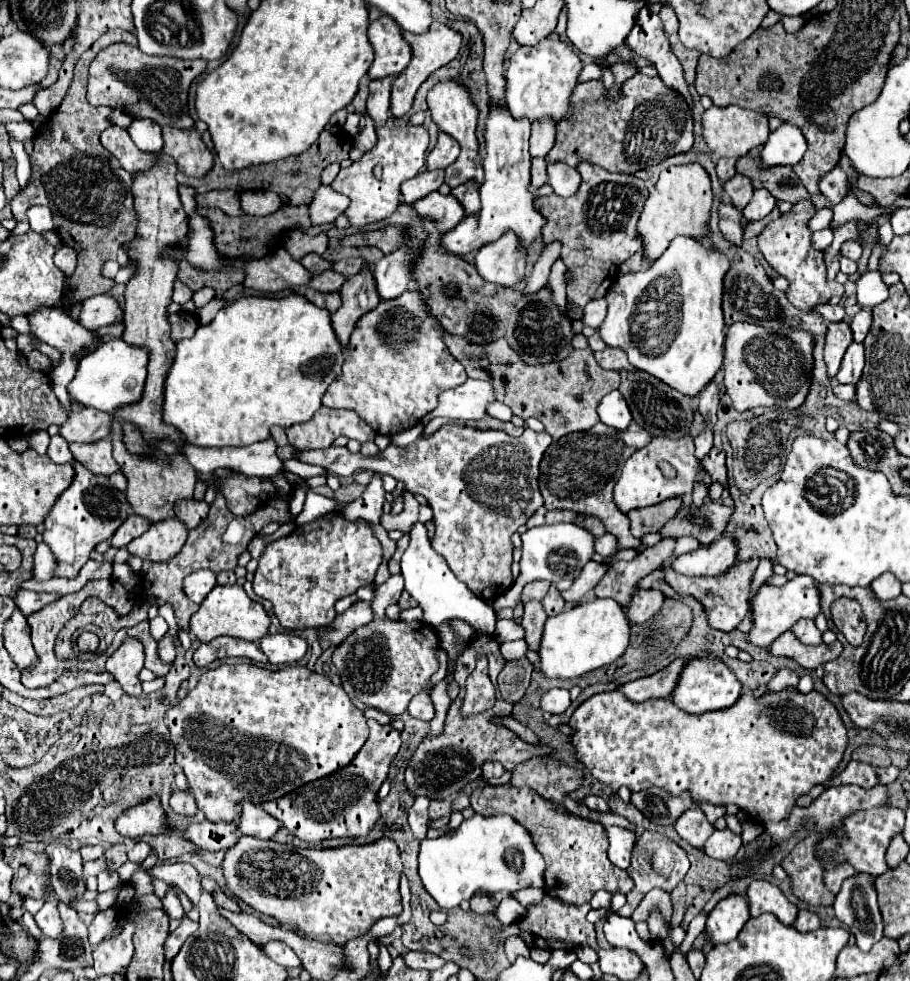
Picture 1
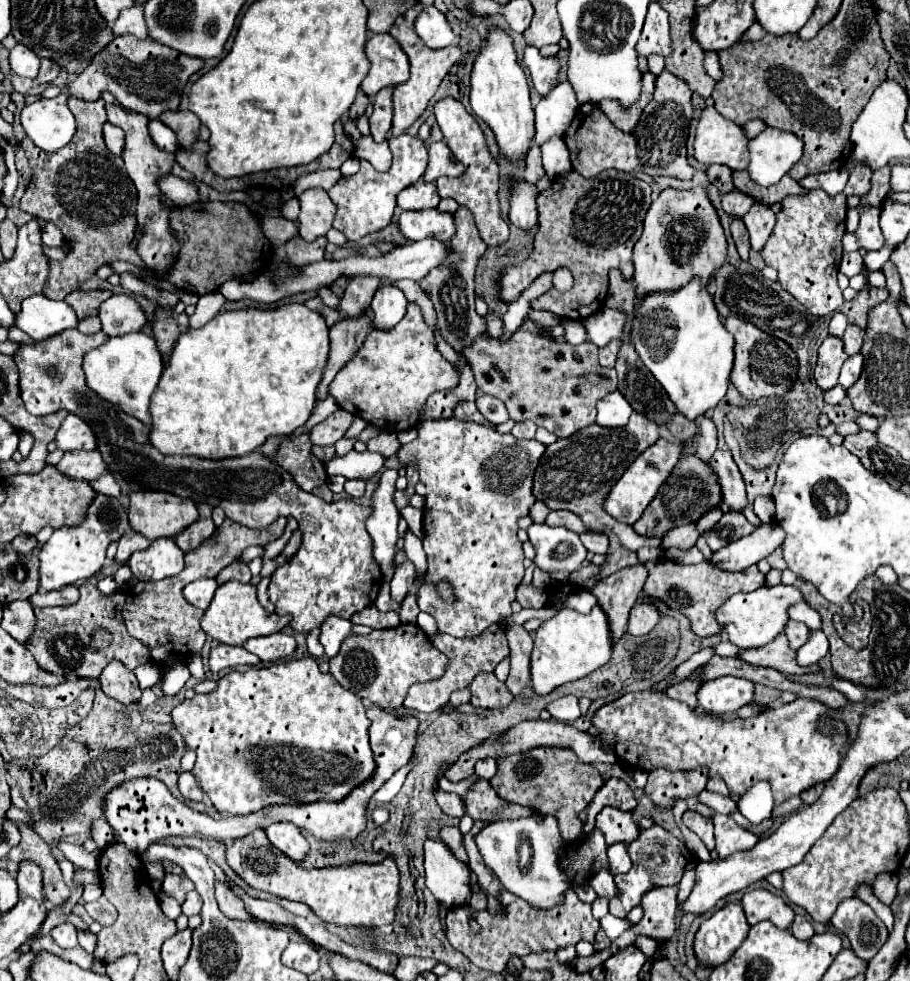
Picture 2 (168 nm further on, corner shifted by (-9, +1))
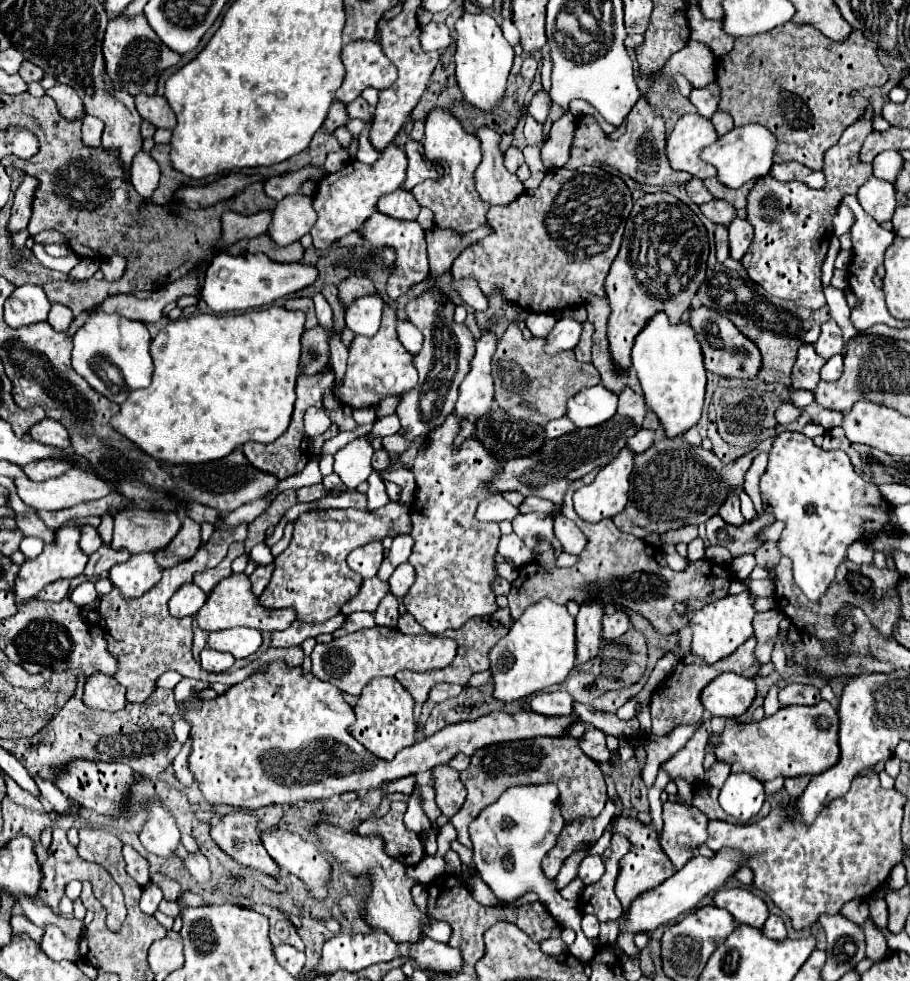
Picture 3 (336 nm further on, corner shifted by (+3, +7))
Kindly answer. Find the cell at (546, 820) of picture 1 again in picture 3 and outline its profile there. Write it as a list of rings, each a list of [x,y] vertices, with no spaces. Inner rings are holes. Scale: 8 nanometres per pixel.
[[[436,766],[434,768],[434,778],[436,778],[436,804],[440,806],[442,814],[452,818],[464,804],[466,800],[466,786],[460,780],[460,774],[452,770],[450,766]]]

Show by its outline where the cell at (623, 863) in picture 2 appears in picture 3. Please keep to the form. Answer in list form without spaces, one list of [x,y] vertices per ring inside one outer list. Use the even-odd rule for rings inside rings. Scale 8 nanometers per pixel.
[[[600,854],[586,856],[584,862],[580,864],[580,870],[578,870],[578,876],[582,878],[584,884],[596,882],[598,878],[602,878],[602,874],[604,874],[604,862],[602,862]]]

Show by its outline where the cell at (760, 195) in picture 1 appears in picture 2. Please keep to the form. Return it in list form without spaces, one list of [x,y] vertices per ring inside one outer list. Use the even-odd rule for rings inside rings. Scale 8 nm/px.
[[[754,202],[754,206],[748,212],[748,216],[744,216],[742,220],[744,220],[748,236],[750,236],[750,248],[760,252],[764,248],[764,244],[766,244],[772,228],[774,228],[776,214],[770,210],[770,206]]]

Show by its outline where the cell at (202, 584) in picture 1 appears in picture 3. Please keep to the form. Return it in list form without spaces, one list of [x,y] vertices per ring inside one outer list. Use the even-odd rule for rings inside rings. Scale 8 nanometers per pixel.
[[[186,582],[170,598],[170,602],[168,602],[170,614],[178,616],[178,618],[182,618],[182,616],[194,616],[202,608],[206,598],[208,596],[206,596],[206,592],[200,586],[196,586],[194,582]]]

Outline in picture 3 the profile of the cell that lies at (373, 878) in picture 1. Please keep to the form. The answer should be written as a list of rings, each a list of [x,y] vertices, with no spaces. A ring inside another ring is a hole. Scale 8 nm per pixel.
[[[228,814],[220,818],[218,826],[210,830],[210,836],[220,846],[220,850],[240,866],[278,878],[280,868],[264,850],[256,822],[258,820],[252,814]]]

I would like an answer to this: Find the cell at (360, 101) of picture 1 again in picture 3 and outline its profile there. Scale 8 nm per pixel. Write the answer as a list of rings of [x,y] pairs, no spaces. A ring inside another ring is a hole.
[[[334,100],[332,106],[330,106],[330,112],[328,112],[328,118],[326,118],[326,128],[330,132],[334,132],[338,126],[344,126],[348,122],[348,112],[346,112],[346,104],[344,102],[338,102]]]

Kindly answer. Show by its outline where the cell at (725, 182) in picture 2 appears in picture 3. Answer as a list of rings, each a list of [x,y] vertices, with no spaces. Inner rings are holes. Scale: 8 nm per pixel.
[[[692,178],[686,184],[686,192],[688,192],[690,200],[696,202],[696,204],[704,204],[704,202],[710,202],[712,200],[712,194],[708,192],[708,188],[704,186],[704,182],[700,178]]]

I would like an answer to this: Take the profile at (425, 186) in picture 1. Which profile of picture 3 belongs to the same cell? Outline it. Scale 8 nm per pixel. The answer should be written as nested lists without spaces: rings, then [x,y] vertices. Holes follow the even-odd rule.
[[[398,188],[390,194],[384,194],[378,202],[378,210],[382,214],[394,216],[394,218],[404,218],[404,220],[416,220],[418,212],[420,212],[420,204],[414,198],[414,194],[410,190]]]

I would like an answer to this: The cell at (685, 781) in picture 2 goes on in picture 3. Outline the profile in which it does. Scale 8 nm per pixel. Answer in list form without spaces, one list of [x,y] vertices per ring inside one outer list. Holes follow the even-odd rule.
[[[710,718],[704,720],[700,730],[690,738],[690,742],[684,748],[680,752],[676,752],[670,760],[666,760],[660,768],[664,772],[668,772],[668,776],[672,780],[684,778],[684,780],[690,780],[690,784],[702,782],[706,776],[706,772],[702,768],[702,760],[706,754],[708,738],[710,738]]]

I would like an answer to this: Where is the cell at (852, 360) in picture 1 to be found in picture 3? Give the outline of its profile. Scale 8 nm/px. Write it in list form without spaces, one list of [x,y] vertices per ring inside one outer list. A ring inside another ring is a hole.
[[[836,354],[836,356],[832,356],[832,358],[824,364],[824,368],[820,370],[820,378],[822,378],[822,380],[828,380],[828,382],[838,380],[840,374],[842,374],[842,370],[844,370],[844,358],[842,358],[840,354]]]

